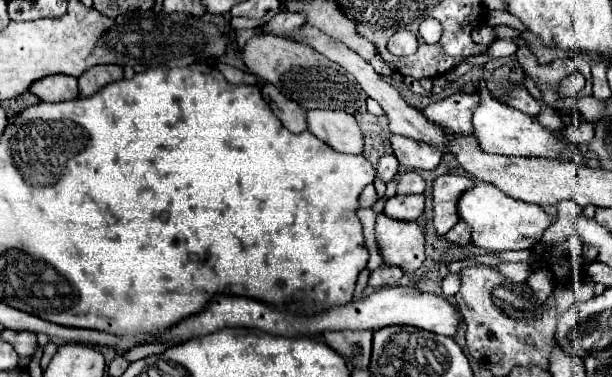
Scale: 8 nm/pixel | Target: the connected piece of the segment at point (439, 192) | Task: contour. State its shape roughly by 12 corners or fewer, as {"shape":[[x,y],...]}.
{"shape":[[440,175],[434,181],[434,227],[446,235],[460,217],[456,203],[474,179]]}

